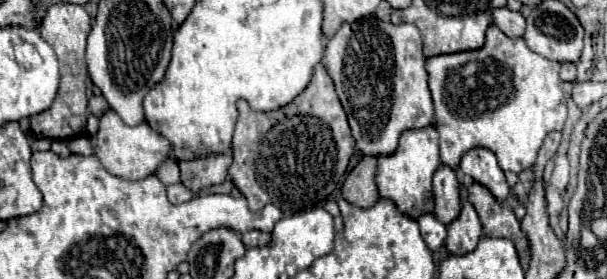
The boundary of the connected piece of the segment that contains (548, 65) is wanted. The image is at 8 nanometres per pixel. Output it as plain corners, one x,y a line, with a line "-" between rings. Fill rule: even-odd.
496,24
488,26
486,42
478,50
456,54
438,54
426,58
430,92
434,100
434,126
440,134
440,160
450,168
458,168
462,154
472,148
488,148
496,154
500,168
520,174
530,168
542,146
542,140
552,130
562,130
566,120
566,96
558,76
560,62
552,62
532,52
524,38
508,38

